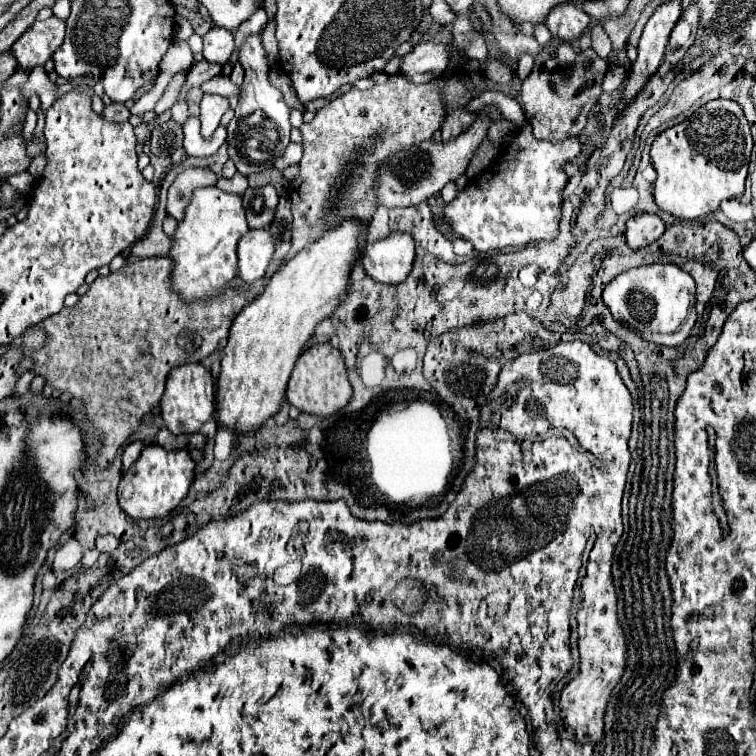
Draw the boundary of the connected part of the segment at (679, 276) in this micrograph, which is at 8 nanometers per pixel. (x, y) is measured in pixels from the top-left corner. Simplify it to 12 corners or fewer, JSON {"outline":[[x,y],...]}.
{"outline":[[674,263],[616,275],[602,299],[642,339],[678,347],[694,279]]}

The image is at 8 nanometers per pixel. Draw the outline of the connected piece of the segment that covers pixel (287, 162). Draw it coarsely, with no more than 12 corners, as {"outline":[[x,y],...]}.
{"outline":[[290,143],[274,161],[278,171],[302,159],[302,145]]}

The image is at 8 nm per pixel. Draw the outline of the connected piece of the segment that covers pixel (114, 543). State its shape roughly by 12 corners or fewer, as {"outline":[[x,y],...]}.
{"outline":[[102,535],[96,539],[98,553],[112,553],[118,537]]}

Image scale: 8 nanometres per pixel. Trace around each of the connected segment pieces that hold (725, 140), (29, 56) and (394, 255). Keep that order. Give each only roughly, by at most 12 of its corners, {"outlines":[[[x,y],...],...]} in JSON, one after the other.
{"outlines":[[[712,99],[662,131],[656,205],[700,219],[742,197],[750,123]],[[58,17],[34,21],[12,45],[20,69],[44,65],[60,47]],[[410,233],[364,243],[360,263],[380,283],[402,283],[414,261]]]}

